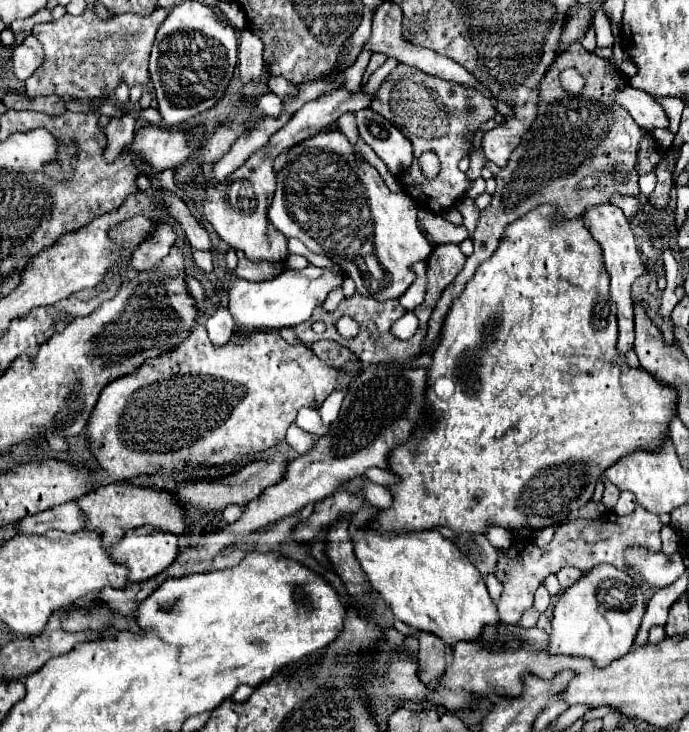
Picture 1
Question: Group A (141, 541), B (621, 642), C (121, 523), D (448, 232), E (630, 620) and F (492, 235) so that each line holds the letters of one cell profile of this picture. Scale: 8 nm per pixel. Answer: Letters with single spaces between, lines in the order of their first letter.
A
B E
C
D
F

